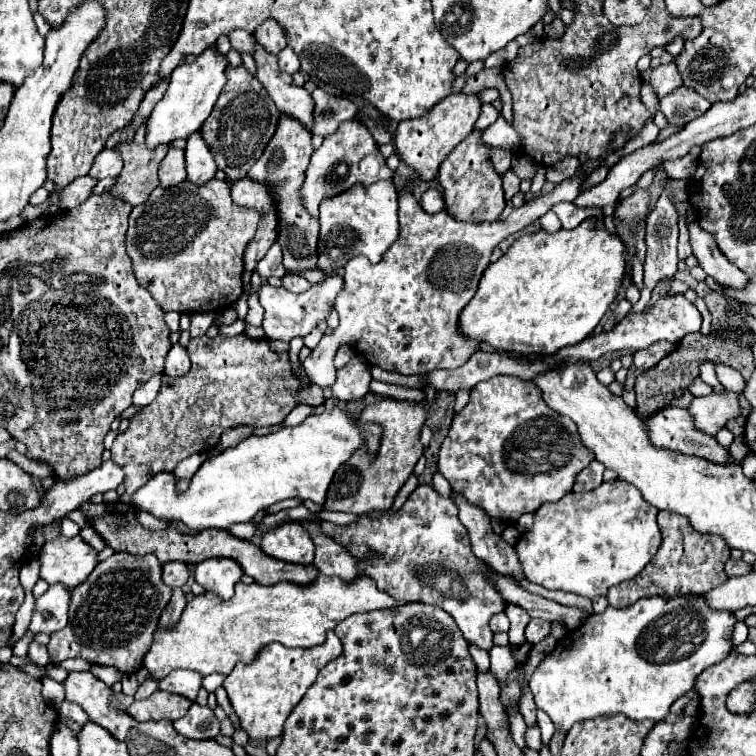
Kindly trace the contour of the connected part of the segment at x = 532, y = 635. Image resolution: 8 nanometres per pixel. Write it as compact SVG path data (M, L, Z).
M531 620L531 622L527 624L525 636L527 636L527 642L529 642L529 644L537 644L537 642L541 642L549 632L551 632L551 622L547 622L547 620Z

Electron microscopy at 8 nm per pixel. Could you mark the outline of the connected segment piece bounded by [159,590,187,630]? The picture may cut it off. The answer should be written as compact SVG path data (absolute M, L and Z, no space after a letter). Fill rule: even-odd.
M173 590L173 598L171 602L165 606L161 618L159 618L159 630L167 630L167 628L173 628L179 618L181 618L181 612L185 608L185 594L181 590Z

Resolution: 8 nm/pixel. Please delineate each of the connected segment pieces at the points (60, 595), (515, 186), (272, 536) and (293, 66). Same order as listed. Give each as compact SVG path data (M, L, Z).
M49 586L49 590L35 602L29 630L33 634L53 634L57 630L63 630L67 626L69 598L71 594L63 586Z
M509 170L509 172L505 172L503 174L503 188L505 188L505 200L511 200L517 192L519 192L519 178L517 178L517 174L513 172L513 170Z
M283 522L269 530L261 540L261 550L277 560L291 564L311 564L315 544L299 522Z
M289 46L285 50L281 50L281 54L277 58L279 58L279 68L283 72L287 72L287 74L299 72L299 58L293 54L293 50Z

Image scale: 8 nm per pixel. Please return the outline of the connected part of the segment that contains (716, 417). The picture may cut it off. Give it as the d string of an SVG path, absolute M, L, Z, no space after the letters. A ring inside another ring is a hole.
M735 392L709 394L703 398L695 398L689 406L689 412L697 420L697 428L707 434L717 434L729 420L747 416L739 404L739 396Z

